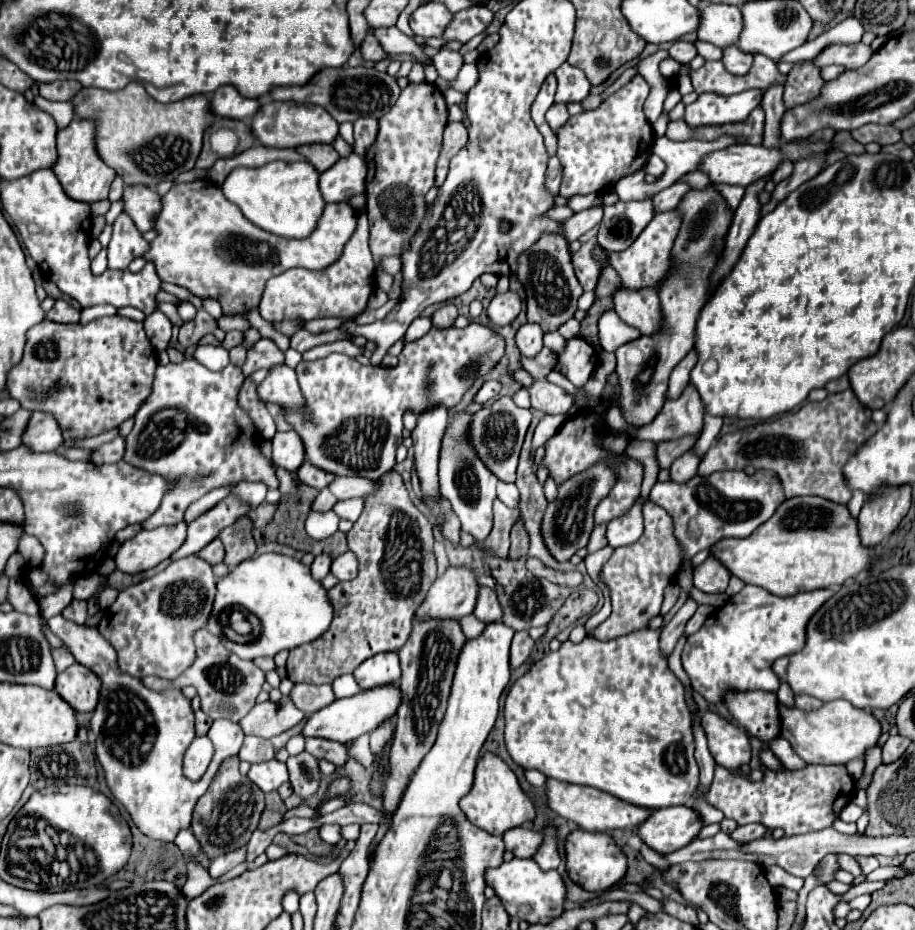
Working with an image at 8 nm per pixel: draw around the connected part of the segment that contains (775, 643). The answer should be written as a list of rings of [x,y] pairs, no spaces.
[[[744,586],[724,608],[710,614],[696,634],[688,636],[682,650],[682,666],[690,676],[692,688],[710,704],[720,704],[728,690],[776,692],[780,680],[772,670],[774,660],[802,650],[808,620],[832,594],[830,588],[820,588],[780,598],[758,586]]]

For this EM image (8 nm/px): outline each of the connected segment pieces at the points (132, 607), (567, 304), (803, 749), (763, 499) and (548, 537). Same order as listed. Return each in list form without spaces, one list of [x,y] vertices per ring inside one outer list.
[[[196,554],[182,560],[174,560],[160,574],[122,590],[118,600],[104,612],[98,632],[118,652],[118,664],[122,672],[134,678],[158,676],[158,678],[174,680],[186,668],[190,668],[196,658],[194,632],[198,632],[200,628],[206,628],[208,618],[212,614],[212,606],[214,606],[214,596],[216,596],[216,576],[212,574],[212,566],[208,562],[200,560]]]
[[[550,234],[550,238],[542,238],[538,246],[522,254],[518,260],[518,278],[526,288],[526,304],[528,304],[528,322],[534,322],[542,328],[542,332],[558,330],[566,320],[574,316],[578,310],[578,298],[582,294],[582,286],[574,274],[568,242],[566,238],[558,238]]]
[[[846,700],[824,702],[818,710],[800,710],[796,706],[788,708],[778,704],[780,714],[780,736],[786,738],[796,750],[796,754],[806,764],[846,764],[854,758],[864,758],[864,752],[878,744],[880,724],[878,720],[866,712],[854,708]]]
[[[722,470],[722,472],[714,472],[710,476],[694,476],[684,484],[658,482],[650,492],[650,500],[654,504],[662,506],[674,520],[674,536],[680,544],[680,554],[682,554],[682,562],[680,562],[680,570],[678,570],[678,574],[680,574],[684,570],[684,564],[694,554],[710,548],[718,540],[748,538],[760,524],[764,524],[776,512],[776,508],[784,500],[784,492],[782,492],[780,478],[774,470],[756,470],[754,474],[746,474],[744,470]]]
[[[600,460],[558,486],[558,496],[554,502],[548,502],[540,528],[544,544],[552,558],[556,558],[558,562],[568,562],[580,548],[586,548],[590,532],[594,530],[594,510],[610,494],[610,486],[614,486],[616,482],[618,468],[614,468],[606,460]]]

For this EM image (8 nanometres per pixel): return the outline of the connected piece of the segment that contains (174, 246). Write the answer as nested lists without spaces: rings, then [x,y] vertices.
[[[194,180],[194,182],[174,182],[170,192],[162,196],[162,210],[154,222],[154,230],[158,236],[150,242],[150,248],[144,254],[144,260],[154,262],[158,278],[164,282],[182,286],[190,290],[190,294],[202,300],[216,298],[226,316],[238,316],[238,314],[246,314],[248,310],[260,304],[264,286],[272,276],[278,276],[290,268],[320,270],[336,262],[336,258],[340,258],[342,254],[344,244],[350,240],[350,236],[356,230],[356,212],[346,202],[326,204],[312,234],[308,238],[290,240],[290,238],[282,238],[266,230],[260,230],[258,226],[248,222],[240,212],[240,208],[224,198],[220,186],[214,186],[210,180],[204,180],[202,184],[200,180]]]

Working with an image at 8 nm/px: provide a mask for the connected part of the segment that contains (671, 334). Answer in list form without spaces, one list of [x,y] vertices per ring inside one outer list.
[[[712,186],[702,192],[692,190],[686,194],[678,210],[684,214],[684,224],[674,244],[674,270],[672,276],[658,288],[658,296],[662,298],[662,314],[666,314],[666,326],[662,328],[666,338],[662,338],[662,334],[656,334],[654,338],[640,336],[638,340],[616,350],[616,374],[620,374],[618,408],[622,418],[634,428],[646,426],[662,410],[670,372],[688,354],[688,350],[694,348],[694,328],[702,306],[706,304],[708,276],[720,258],[724,236],[732,218],[730,210],[726,210],[726,202],[714,194]]]

